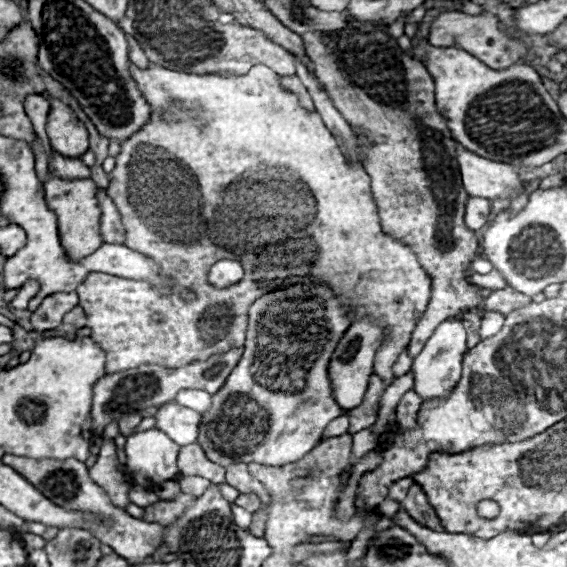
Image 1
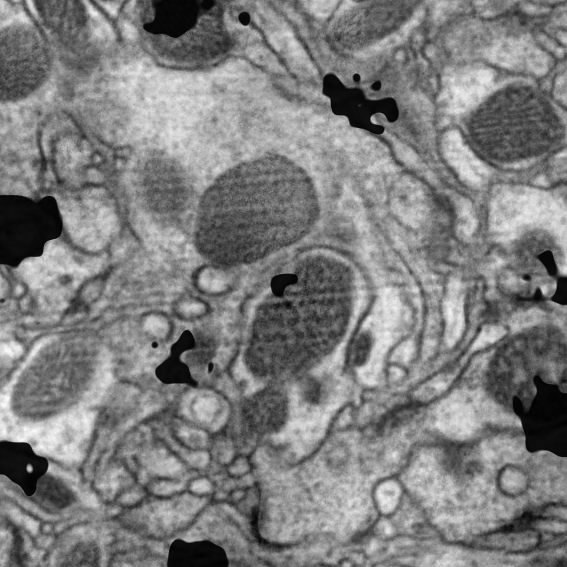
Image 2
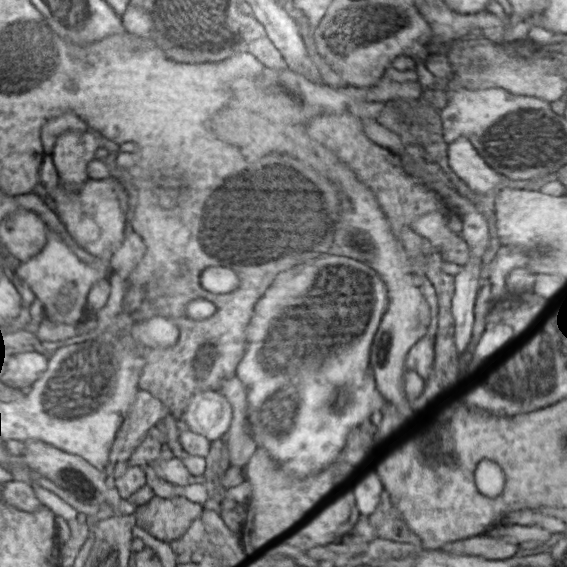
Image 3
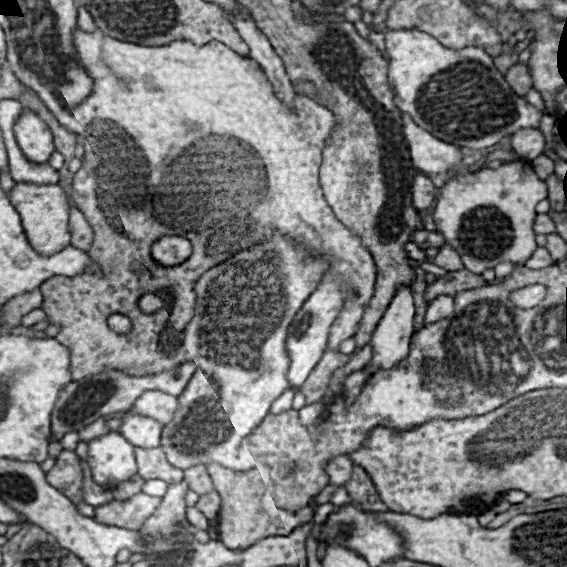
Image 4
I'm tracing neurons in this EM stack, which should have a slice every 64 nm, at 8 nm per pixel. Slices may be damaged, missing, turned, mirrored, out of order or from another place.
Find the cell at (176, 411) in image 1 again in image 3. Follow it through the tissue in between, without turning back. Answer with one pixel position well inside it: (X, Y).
(194, 446)

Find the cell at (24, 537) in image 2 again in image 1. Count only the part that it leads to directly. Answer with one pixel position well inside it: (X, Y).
(37, 558)

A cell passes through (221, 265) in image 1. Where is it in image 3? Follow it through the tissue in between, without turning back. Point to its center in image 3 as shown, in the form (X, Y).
(218, 280)

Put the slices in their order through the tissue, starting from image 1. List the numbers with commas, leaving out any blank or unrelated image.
1, 4, 2, 3

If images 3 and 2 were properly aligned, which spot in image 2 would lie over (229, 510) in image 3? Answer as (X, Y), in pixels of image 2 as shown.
(241, 497)

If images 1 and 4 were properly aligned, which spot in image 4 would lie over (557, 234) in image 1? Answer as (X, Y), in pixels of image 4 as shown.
(506, 214)

